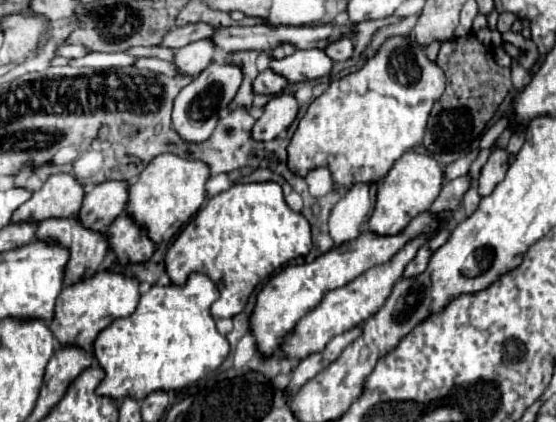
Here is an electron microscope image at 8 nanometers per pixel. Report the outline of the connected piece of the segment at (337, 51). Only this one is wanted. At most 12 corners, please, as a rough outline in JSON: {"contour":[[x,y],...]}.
{"contour":[[336,41],[324,51],[332,61],[346,61],[354,53],[354,43]]}

